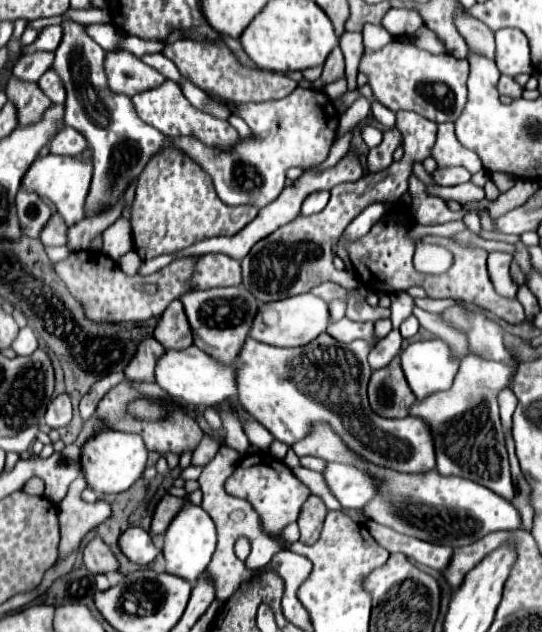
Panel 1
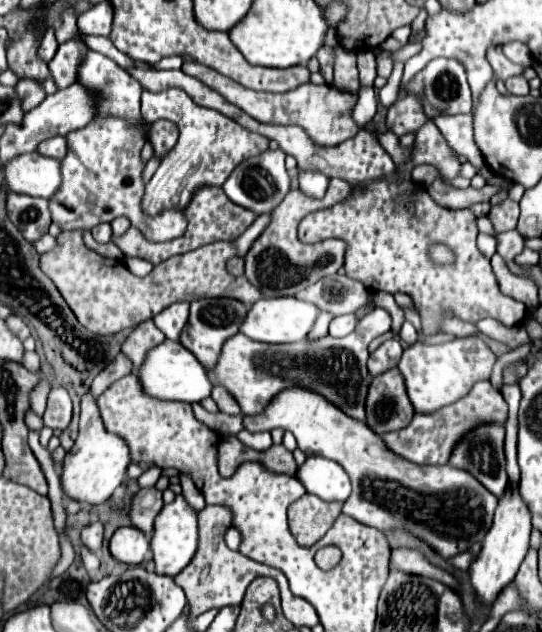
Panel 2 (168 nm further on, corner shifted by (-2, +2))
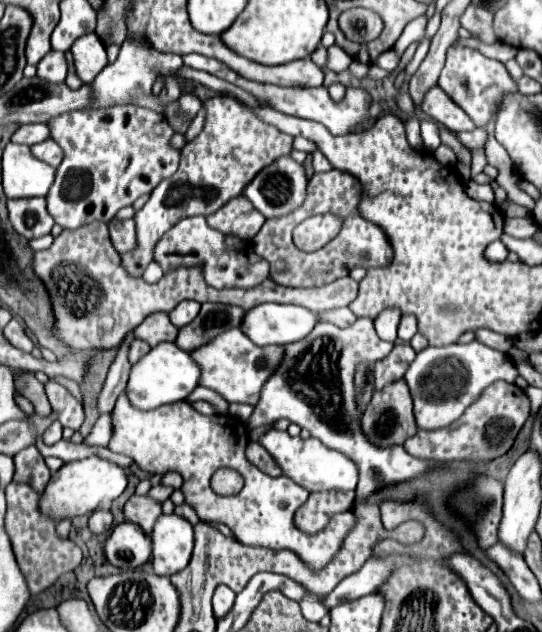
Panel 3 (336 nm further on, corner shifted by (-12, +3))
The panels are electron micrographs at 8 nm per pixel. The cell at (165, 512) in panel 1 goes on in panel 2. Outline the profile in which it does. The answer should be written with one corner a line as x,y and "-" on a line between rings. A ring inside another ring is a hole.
156,487
140,489
130,499
130,513
128,513
130,523
150,537
152,535
154,517
160,513
162,505
164,505
162,503
162,491
158,491

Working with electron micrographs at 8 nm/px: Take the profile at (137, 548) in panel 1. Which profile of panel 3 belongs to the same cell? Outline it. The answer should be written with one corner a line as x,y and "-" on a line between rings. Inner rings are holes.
132,522
118,524
106,540
106,558
118,568
138,568
150,560
152,538

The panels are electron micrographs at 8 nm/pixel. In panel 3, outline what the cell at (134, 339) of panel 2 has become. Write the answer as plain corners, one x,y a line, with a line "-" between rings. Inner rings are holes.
158,312
158,314
150,314
136,330
134,330
134,338
144,340
150,344
150,348
154,348
160,342
174,342
178,336
178,328
172,326
172,322
168,320
168,314

